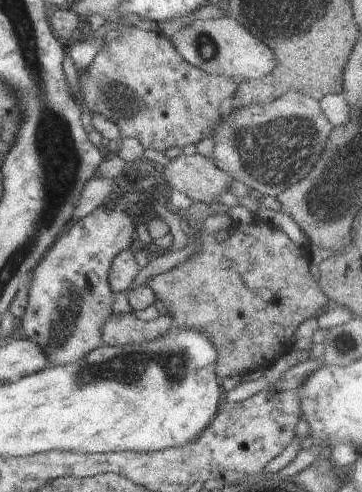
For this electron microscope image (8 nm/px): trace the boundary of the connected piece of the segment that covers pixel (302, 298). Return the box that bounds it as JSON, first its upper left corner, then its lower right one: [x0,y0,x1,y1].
[147,217,331,381]

